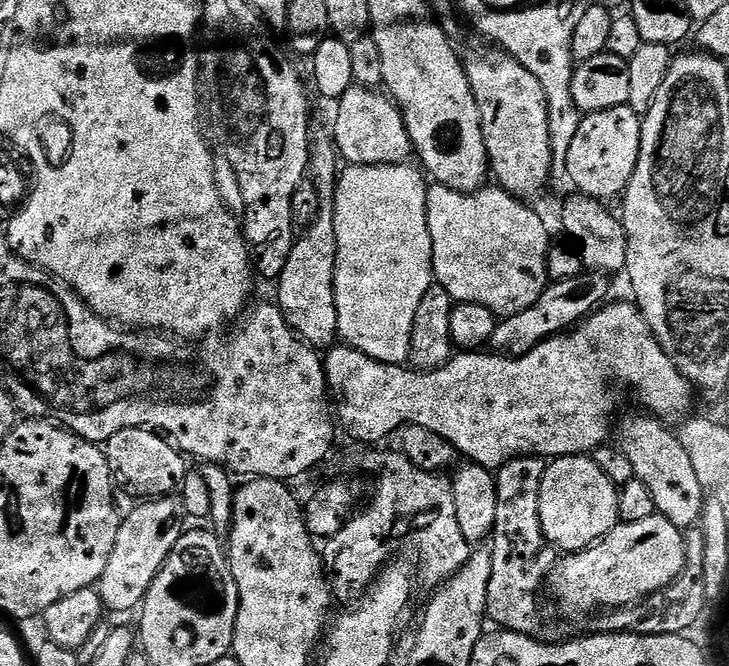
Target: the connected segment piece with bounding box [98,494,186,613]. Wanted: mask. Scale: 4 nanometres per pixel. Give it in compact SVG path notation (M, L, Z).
M171 494L145 499L136 505L137 508L129 516L121 519L110 562L106 562L106 570L102 570L98 581L100 597L109 613L135 613L143 605L154 578L158 578L170 550L174 550L174 542L178 542L186 530L183 499Z

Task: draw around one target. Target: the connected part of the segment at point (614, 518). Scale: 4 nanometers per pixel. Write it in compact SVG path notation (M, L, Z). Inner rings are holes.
M591 455L557 456L544 469L542 490L538 498L538 510L540 511L542 534L553 548L564 554L583 552L584 549L599 544L600 539L620 523L618 518L618 485L610 482L610 478L606 478L606 474L602 474L602 470L598 470Z

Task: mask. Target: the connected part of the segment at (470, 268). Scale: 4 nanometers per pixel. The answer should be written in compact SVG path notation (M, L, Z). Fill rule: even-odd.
M433 183L429 187L428 197L426 198L426 214L428 215L428 229L430 230L430 242L432 243L432 275L435 283L442 285L450 293L453 301L461 304L486 306L500 318L518 314L522 310L526 310L526 306L534 306L534 302L538 302L538 298L544 293L544 289L550 283L548 267L546 266L550 239L548 240L548 228L544 225L543 218L534 209L527 208L524 204L527 203L509 196L499 186L485 186L479 188L476 192L451 192L446 186L438 183Z

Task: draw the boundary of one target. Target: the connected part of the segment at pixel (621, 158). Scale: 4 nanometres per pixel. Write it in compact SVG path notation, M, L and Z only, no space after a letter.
M627 104L614 106L610 110L598 110L587 113L578 126L578 134L574 134L574 142L570 142L570 154L566 154L563 167L568 171L577 193L590 196L593 200L608 202L611 196L619 197L627 188L634 170L638 166L640 139L642 138L642 118Z

